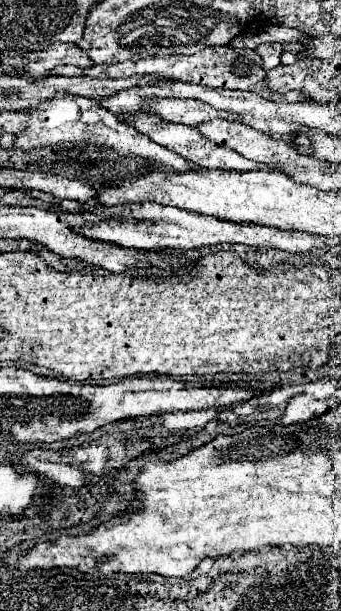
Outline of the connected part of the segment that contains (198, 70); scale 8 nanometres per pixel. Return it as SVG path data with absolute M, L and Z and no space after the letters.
M219 46L219 48L205 48L203 52L197 52L193 56L165 56L155 58L149 56L145 60L137 62L121 62L116 64L104 64L103 74L109 78L127 78L127 76L163 76L165 80L181 80L181 82L193 82L209 88L221 88L221 90L247 90L255 92L261 98L267 98L271 102L305 102L307 96L301 92L271 92L265 84L265 70L261 65L261 59L253 49L235 50L231 46Z

